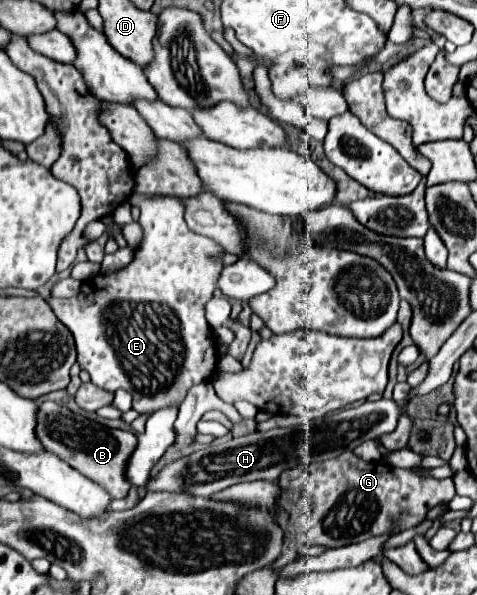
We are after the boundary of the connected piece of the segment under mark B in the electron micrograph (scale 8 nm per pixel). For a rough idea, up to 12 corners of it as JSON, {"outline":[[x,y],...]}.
{"outline":[[57,402],[37,408],[37,438],[113,498],[127,496],[133,432]]}

